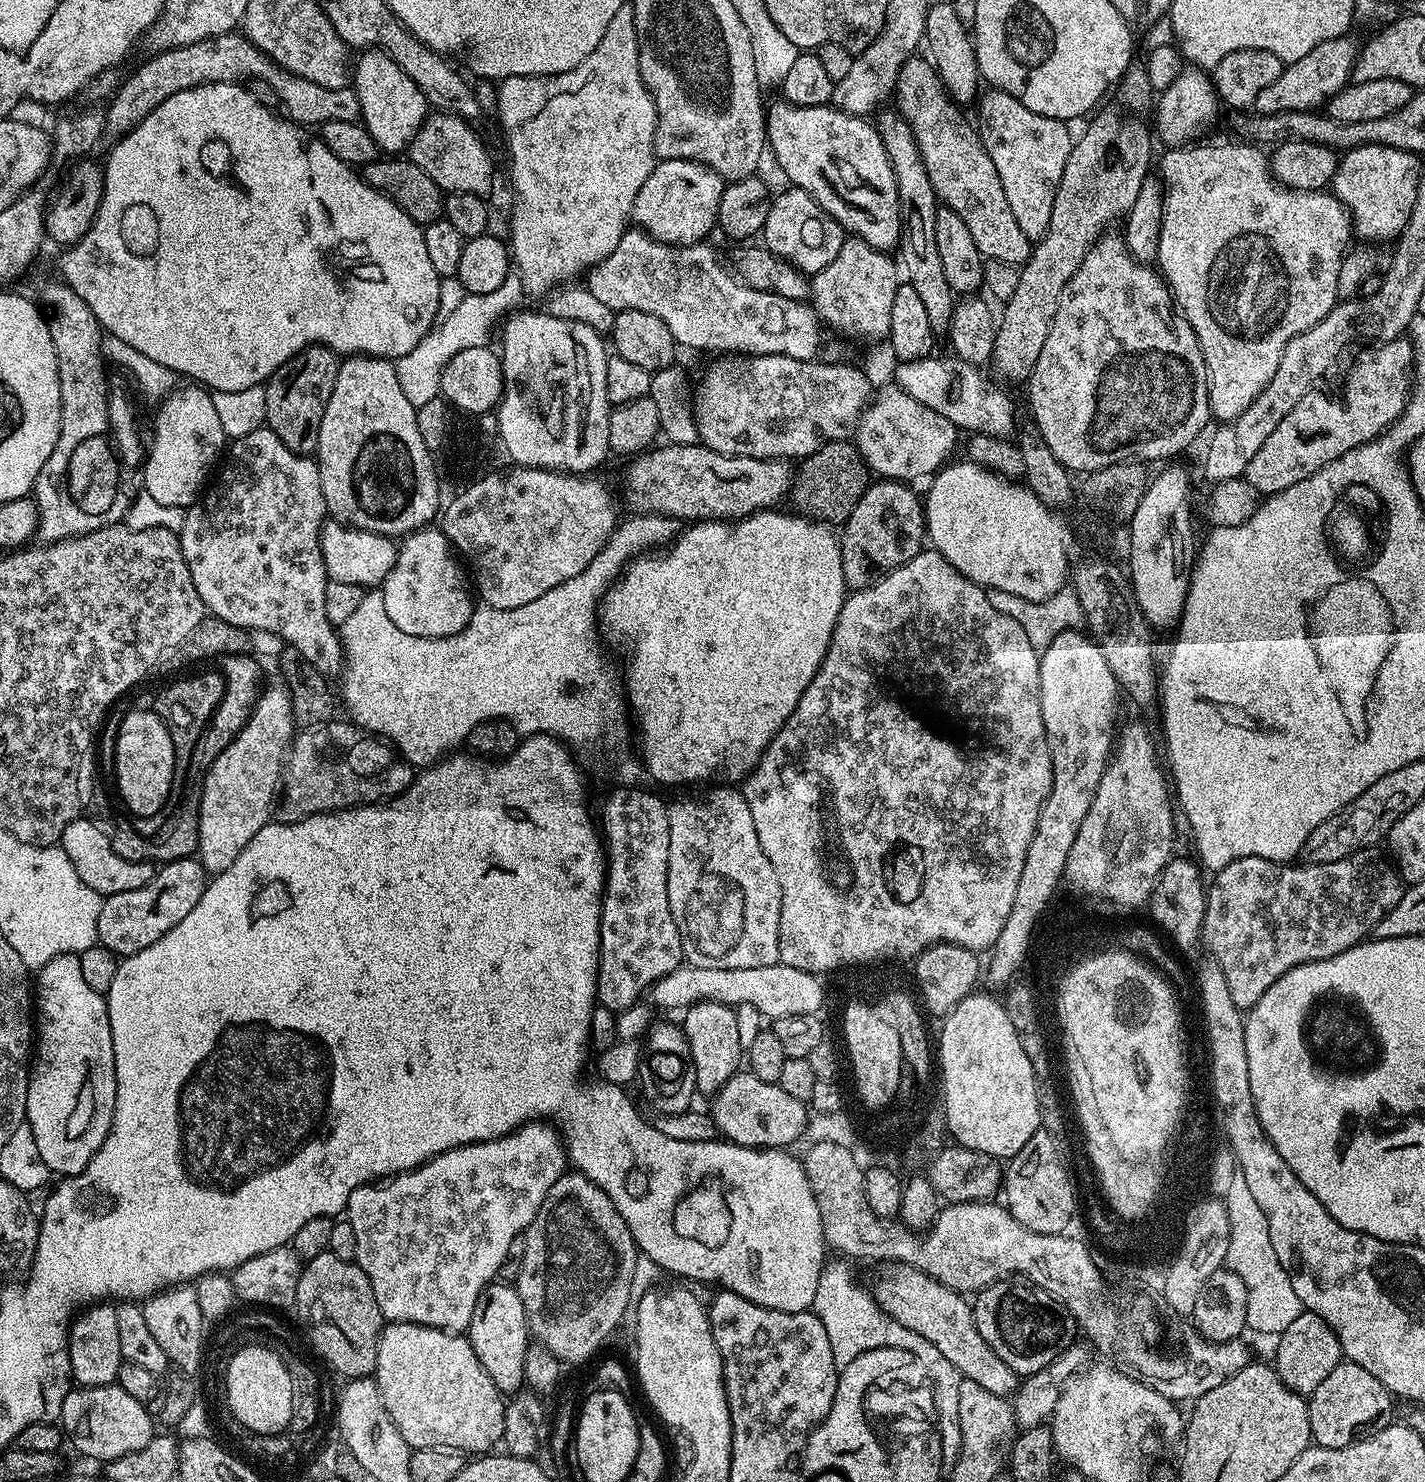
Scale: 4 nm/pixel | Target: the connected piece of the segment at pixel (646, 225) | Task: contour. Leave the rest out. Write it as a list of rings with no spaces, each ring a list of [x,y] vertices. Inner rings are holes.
[[[660,160],[653,168],[650,178],[642,182],[642,190],[638,190],[638,198],[634,198],[631,223],[637,229],[643,230],[659,244],[698,244],[705,239],[711,228],[717,227],[718,202],[722,202],[722,194],[726,182],[714,170],[693,160]]]

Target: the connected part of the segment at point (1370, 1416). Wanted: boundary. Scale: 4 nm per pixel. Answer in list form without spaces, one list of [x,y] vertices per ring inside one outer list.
[[[1342,1362],[1322,1381],[1322,1386],[1307,1397],[1308,1417],[1312,1439],[1322,1448],[1341,1448],[1350,1446],[1358,1440],[1366,1440],[1376,1432],[1393,1423],[1391,1392],[1362,1366],[1351,1362]]]

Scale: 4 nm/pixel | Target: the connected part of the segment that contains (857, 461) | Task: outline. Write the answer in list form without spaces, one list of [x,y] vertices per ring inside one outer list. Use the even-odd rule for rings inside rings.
[[[835,440],[803,457],[794,472],[790,501],[799,515],[829,526],[843,525],[870,483],[870,469],[855,443]]]

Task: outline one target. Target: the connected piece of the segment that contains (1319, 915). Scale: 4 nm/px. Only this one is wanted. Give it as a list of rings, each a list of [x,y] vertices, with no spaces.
[[[1363,848],[1346,858],[1338,858],[1338,862],[1301,863],[1300,868],[1295,868],[1297,865],[1292,862],[1263,860],[1257,856],[1238,858],[1211,877],[1212,884],[1210,880],[1206,888],[1202,940],[1222,970],[1237,1008],[1252,1009],[1282,974],[1299,964],[1334,958],[1373,935],[1384,915],[1398,906],[1406,887],[1393,861],[1376,851],[1380,850]]]

